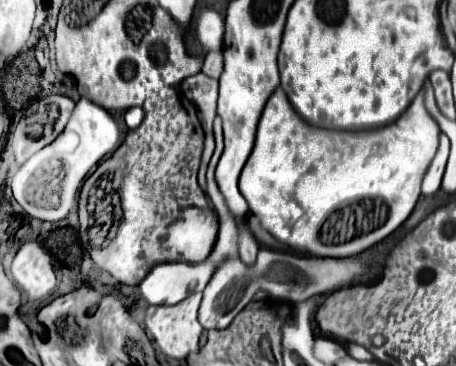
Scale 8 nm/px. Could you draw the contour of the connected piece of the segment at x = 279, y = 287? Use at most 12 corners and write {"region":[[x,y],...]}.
{"region":[[258,251],[224,259],[204,289],[200,323],[226,329],[260,291],[300,303],[364,275],[348,259]]}

